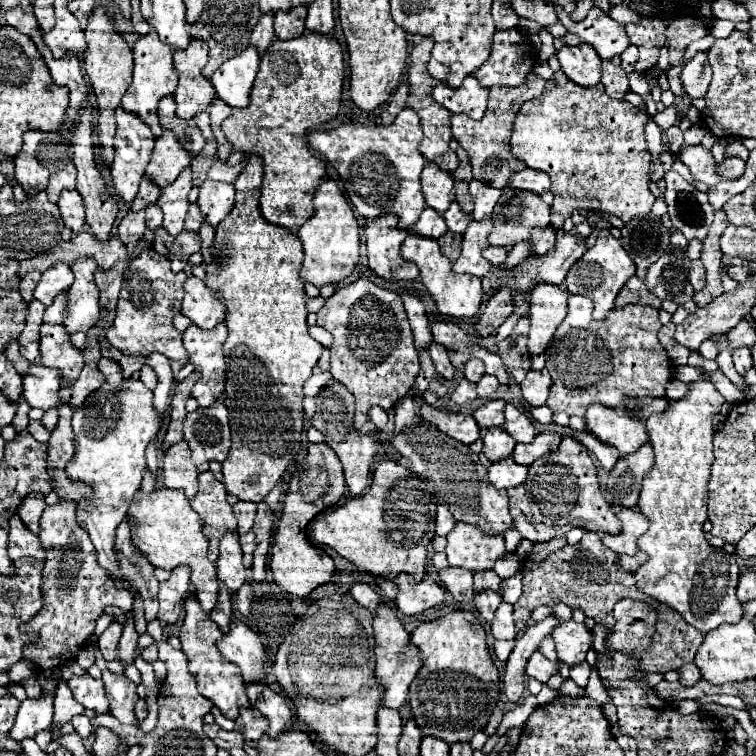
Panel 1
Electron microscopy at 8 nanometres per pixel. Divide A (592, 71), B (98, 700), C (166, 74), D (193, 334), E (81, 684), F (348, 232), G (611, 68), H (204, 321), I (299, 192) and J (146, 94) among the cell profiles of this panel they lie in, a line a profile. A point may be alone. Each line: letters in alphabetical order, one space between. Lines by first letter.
A
B E
C J
D
F
G
H
I

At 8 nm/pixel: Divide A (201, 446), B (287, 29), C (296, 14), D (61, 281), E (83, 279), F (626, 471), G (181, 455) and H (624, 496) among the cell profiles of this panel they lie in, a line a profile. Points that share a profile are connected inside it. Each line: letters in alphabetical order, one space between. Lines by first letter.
A
B C
D
E
F H
G

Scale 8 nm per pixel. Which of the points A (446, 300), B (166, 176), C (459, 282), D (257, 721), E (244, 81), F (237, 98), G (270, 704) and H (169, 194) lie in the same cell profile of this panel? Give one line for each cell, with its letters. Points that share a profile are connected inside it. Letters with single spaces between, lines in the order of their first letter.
A C
B
D
E F
G
H

